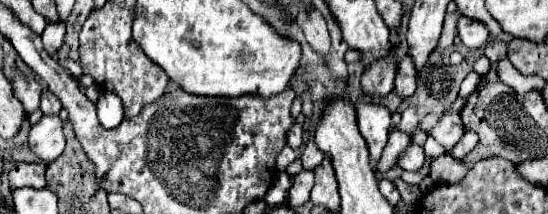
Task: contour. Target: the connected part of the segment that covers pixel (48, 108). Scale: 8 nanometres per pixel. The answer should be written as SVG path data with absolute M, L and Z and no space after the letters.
M45 90L41 94L41 110L43 110L43 114L59 114L59 110L61 110L59 98L53 92Z

